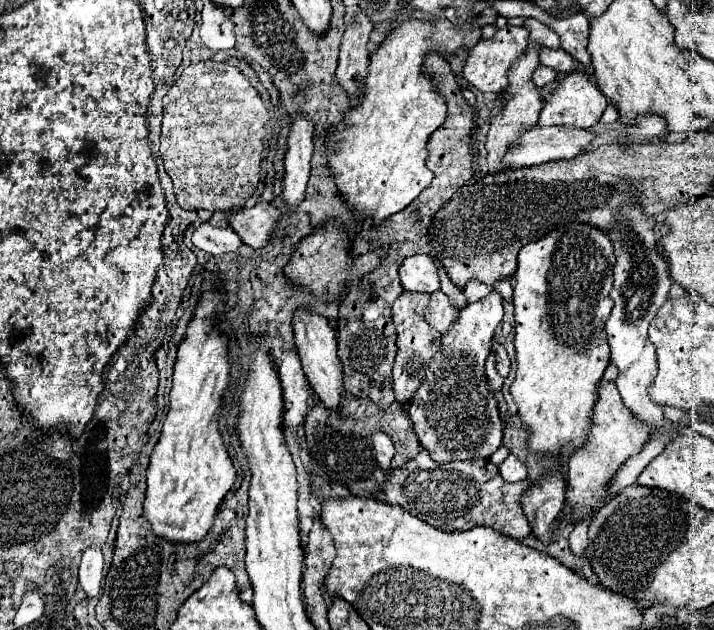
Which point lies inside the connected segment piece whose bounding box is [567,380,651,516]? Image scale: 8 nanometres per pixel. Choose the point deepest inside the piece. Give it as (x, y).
(616, 434)

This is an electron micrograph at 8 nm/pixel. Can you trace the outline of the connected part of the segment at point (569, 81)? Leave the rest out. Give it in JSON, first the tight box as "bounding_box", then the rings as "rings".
{"bounding_box":[537,74,607,128],"rings":[[[569,74],[559,80],[557,88],[553,88],[543,102],[541,116],[537,126],[577,126],[577,128],[591,128],[599,122],[603,110],[607,106],[607,98],[601,94],[601,90],[589,80],[587,74]]]}

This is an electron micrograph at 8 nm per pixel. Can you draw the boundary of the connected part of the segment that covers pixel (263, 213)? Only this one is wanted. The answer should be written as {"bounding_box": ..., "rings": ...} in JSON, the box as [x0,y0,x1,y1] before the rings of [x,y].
{"bounding_box":[227,202,281,248],"rings":[[[257,202],[255,206],[239,208],[227,216],[229,226],[239,234],[239,238],[251,248],[263,248],[269,242],[275,220],[281,212],[269,202]]]}

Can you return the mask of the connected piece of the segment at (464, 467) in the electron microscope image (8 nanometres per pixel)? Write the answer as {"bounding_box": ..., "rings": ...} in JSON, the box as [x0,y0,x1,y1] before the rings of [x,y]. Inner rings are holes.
{"bounding_box":[373,432,531,540],"rings":[[[383,432],[373,434],[373,448],[377,456],[379,468],[385,472],[383,480],[383,496],[385,502],[395,498],[393,502],[413,514],[435,514],[427,516],[429,524],[443,524],[445,530],[471,530],[475,526],[489,526],[499,534],[505,534],[513,540],[523,540],[531,534],[529,520],[523,512],[521,496],[529,490],[531,482],[505,482],[499,474],[499,468],[489,460],[473,460],[473,462],[449,462],[437,464],[431,460],[429,452],[423,452],[397,468],[395,472],[389,468],[391,454],[391,438]]]}

